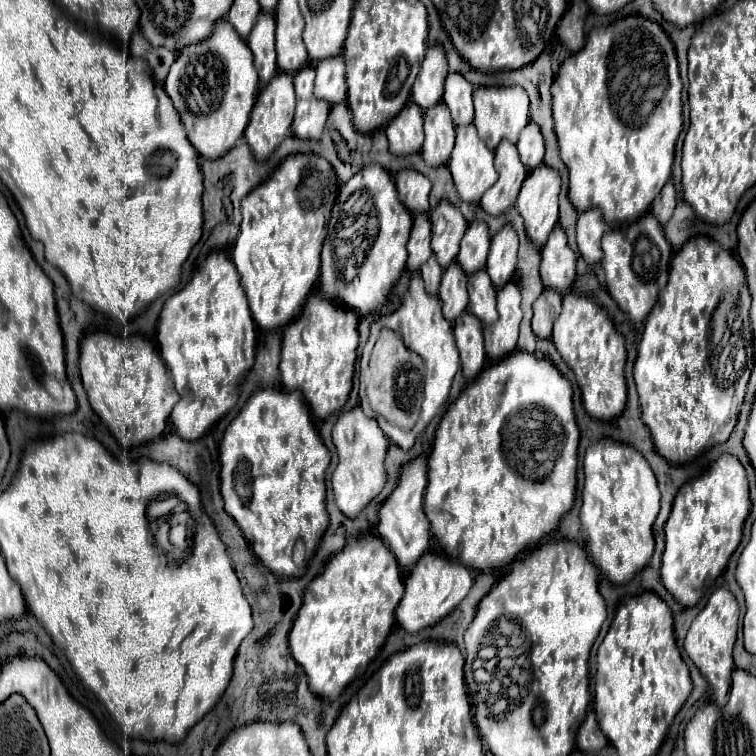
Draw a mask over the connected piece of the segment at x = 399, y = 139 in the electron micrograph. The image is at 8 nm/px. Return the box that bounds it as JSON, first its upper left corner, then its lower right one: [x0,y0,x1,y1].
[385,102,423,156]

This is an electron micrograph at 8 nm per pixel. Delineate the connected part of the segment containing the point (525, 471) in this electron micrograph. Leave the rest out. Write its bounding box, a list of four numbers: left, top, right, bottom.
[425,352,579,572]

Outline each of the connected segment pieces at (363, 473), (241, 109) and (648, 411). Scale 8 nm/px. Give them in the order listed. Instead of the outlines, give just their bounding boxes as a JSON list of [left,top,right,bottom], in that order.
[[331,406,391,518],[165,20,259,160],[633,236,753,464]]

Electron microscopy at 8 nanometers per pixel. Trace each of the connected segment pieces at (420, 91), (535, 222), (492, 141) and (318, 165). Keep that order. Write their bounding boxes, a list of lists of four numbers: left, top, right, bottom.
[[413,48,447,110],[517,166,559,248],[473,86,529,150],[231,154,337,330]]

